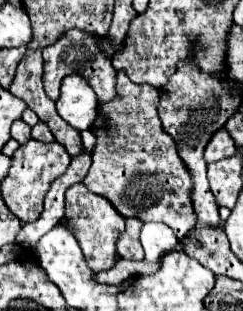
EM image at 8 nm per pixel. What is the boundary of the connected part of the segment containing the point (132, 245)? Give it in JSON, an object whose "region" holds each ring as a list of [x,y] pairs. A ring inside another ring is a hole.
{"region":[[[126,220],[126,234],[120,234],[120,238],[116,240],[116,250],[122,258],[126,260],[144,260],[144,250],[140,246],[140,220]]]}

